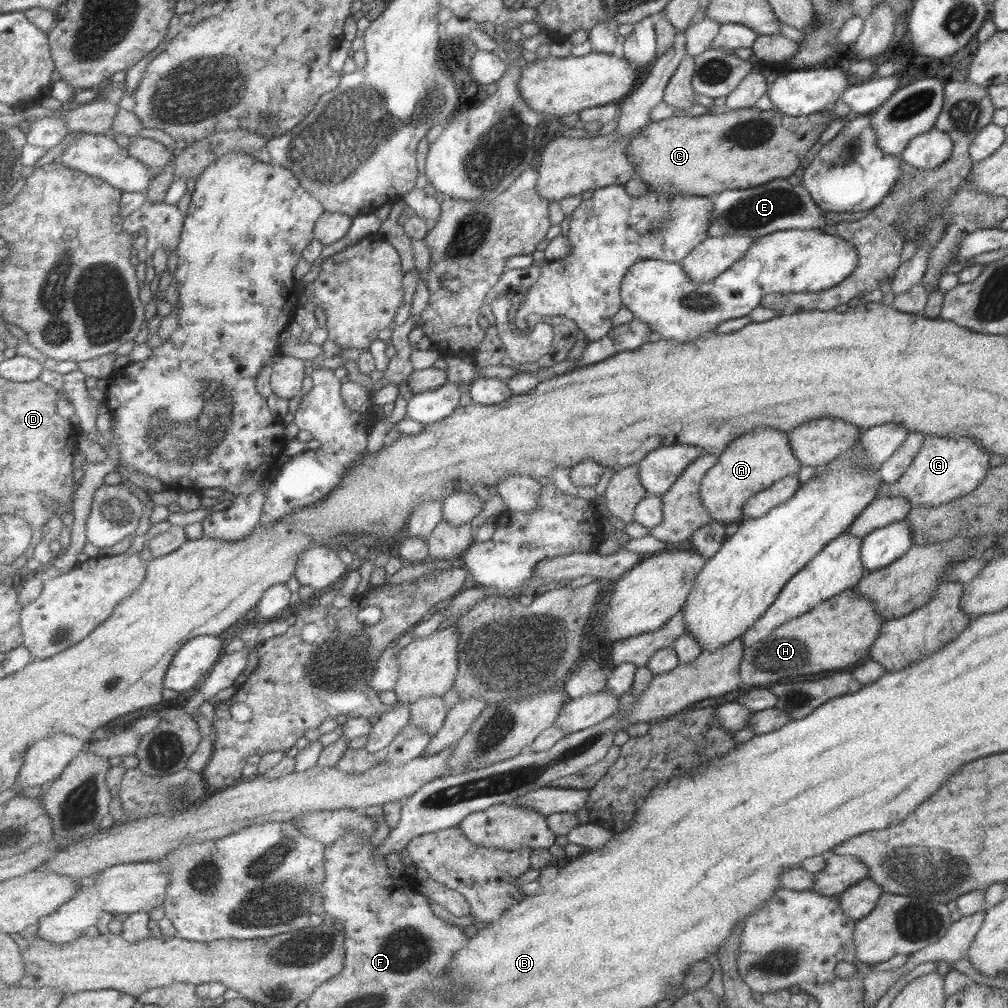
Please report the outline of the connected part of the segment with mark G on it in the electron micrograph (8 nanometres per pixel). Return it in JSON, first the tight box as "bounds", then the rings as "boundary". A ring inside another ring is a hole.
{"bounds":[877,435,990,508],"boundary":[[[924,435],[922,447],[915,453],[912,463],[907,465],[895,484],[881,484],[881,488],[877,488],[877,497],[903,497],[911,502],[911,507],[929,508],[946,504],[979,486],[987,472],[989,457],[990,454],[968,436]]]}

